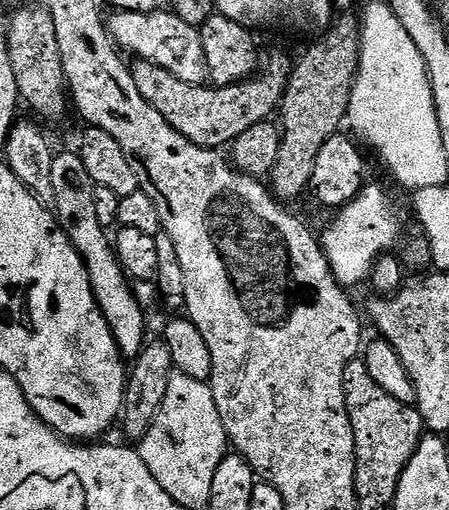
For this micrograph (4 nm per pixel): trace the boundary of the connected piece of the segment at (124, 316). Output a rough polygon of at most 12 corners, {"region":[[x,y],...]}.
{"region":[[81,160],[51,167],[57,223],[85,264],[122,358],[145,344],[145,313],[95,211]]}

